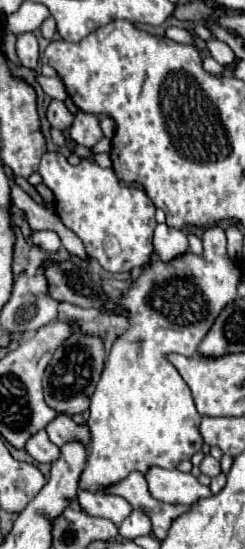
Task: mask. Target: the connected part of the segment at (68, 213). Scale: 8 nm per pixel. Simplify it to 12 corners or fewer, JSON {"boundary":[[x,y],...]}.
{"boundary":[[45,153],[55,211],[105,271],[145,267],[155,205],[113,169]]}

